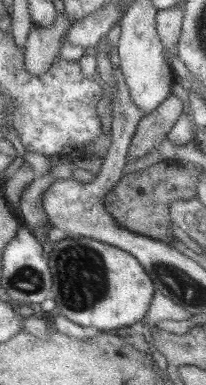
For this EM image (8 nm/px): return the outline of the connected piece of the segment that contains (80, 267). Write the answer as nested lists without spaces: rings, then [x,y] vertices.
[[[66,237],[51,246],[48,267],[52,287],[50,297],[55,301],[55,312],[79,326],[95,326],[97,330],[113,332],[115,328],[135,324],[149,309],[154,286],[145,269],[128,252],[89,238]]]

